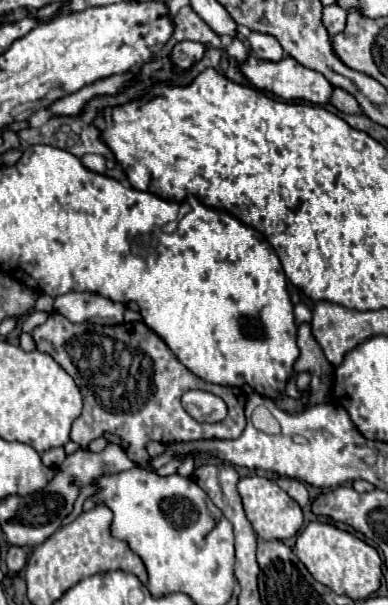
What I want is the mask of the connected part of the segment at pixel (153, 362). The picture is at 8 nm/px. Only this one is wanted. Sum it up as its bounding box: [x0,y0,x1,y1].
[32,312,246,464]

